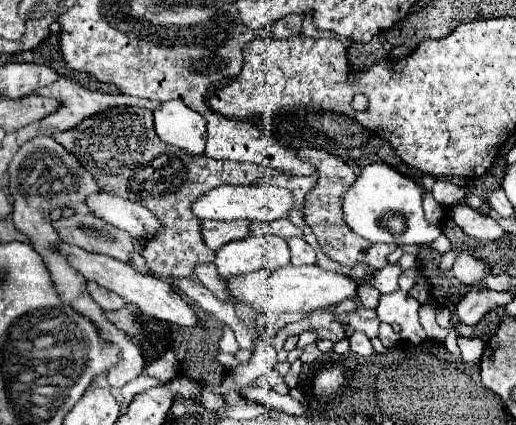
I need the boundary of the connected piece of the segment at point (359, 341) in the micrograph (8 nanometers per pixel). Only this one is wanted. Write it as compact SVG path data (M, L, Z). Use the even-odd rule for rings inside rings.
M355 331L351 337L349 337L350 351L353 353L359 353L359 355L371 355L373 353L373 347L371 347L371 341L361 333L361 331Z

